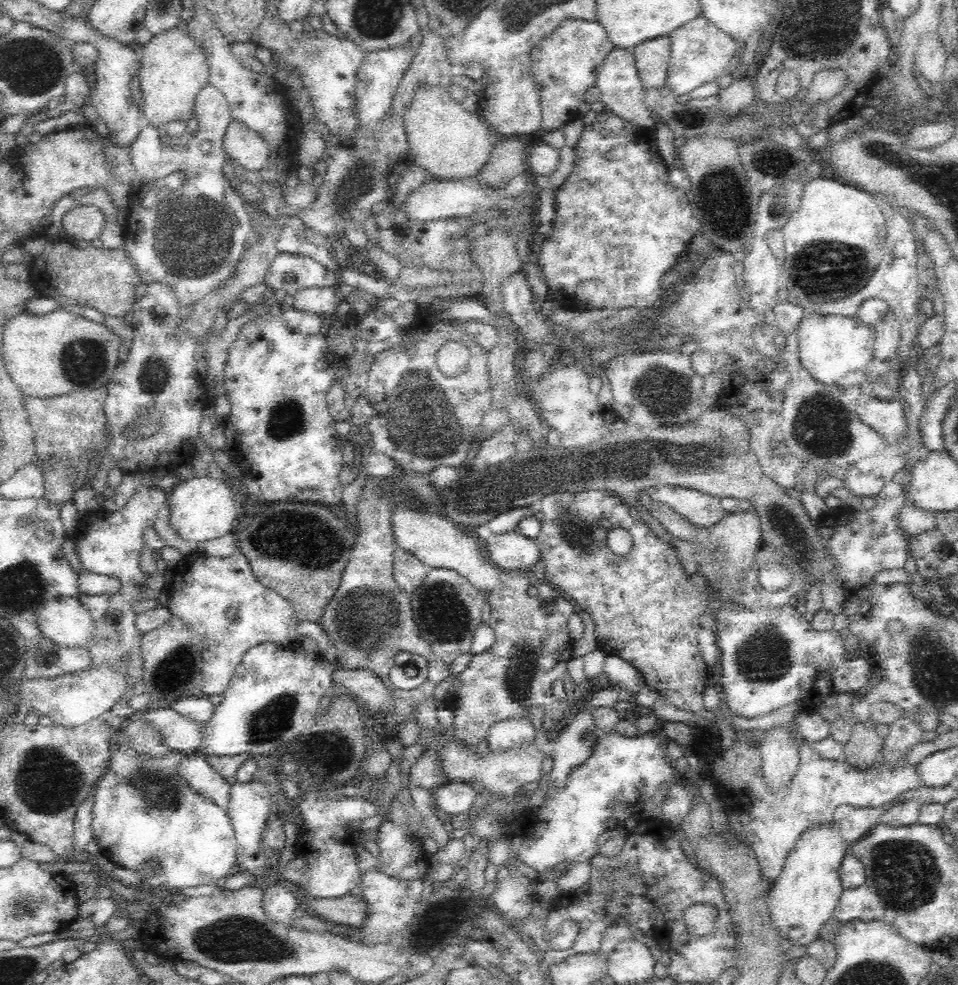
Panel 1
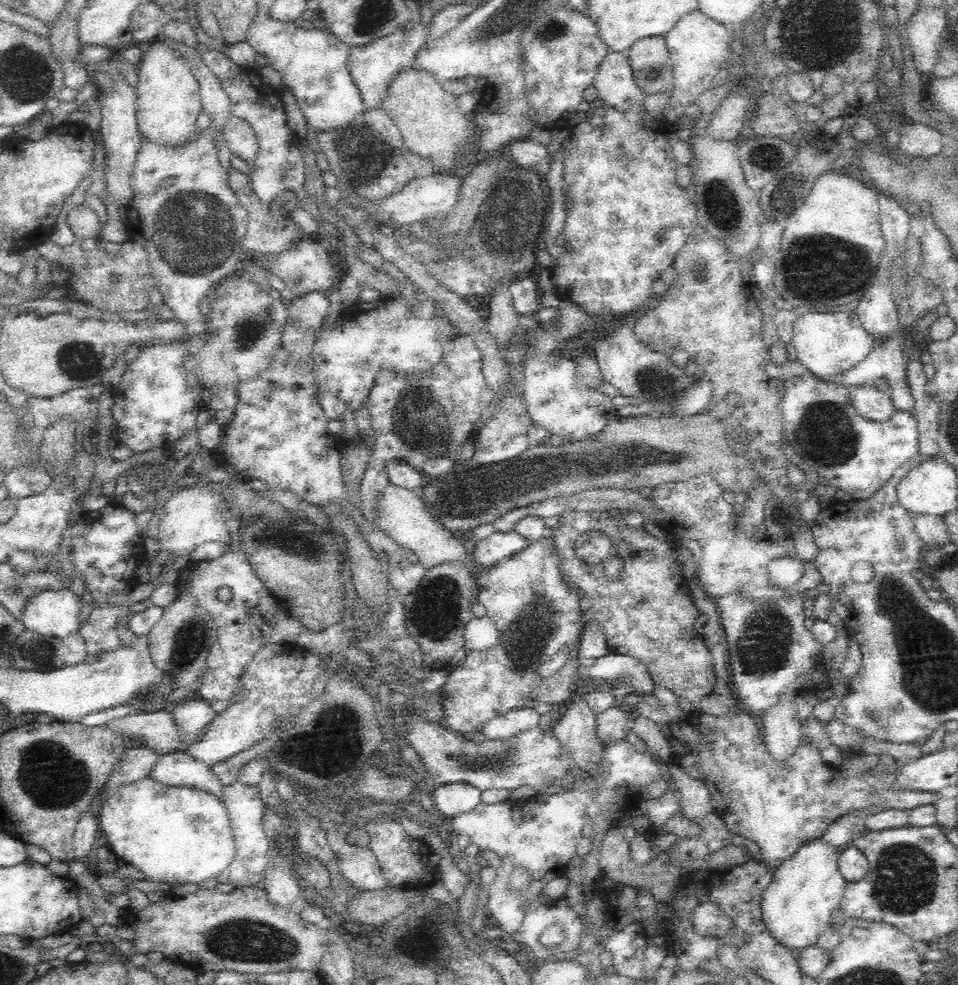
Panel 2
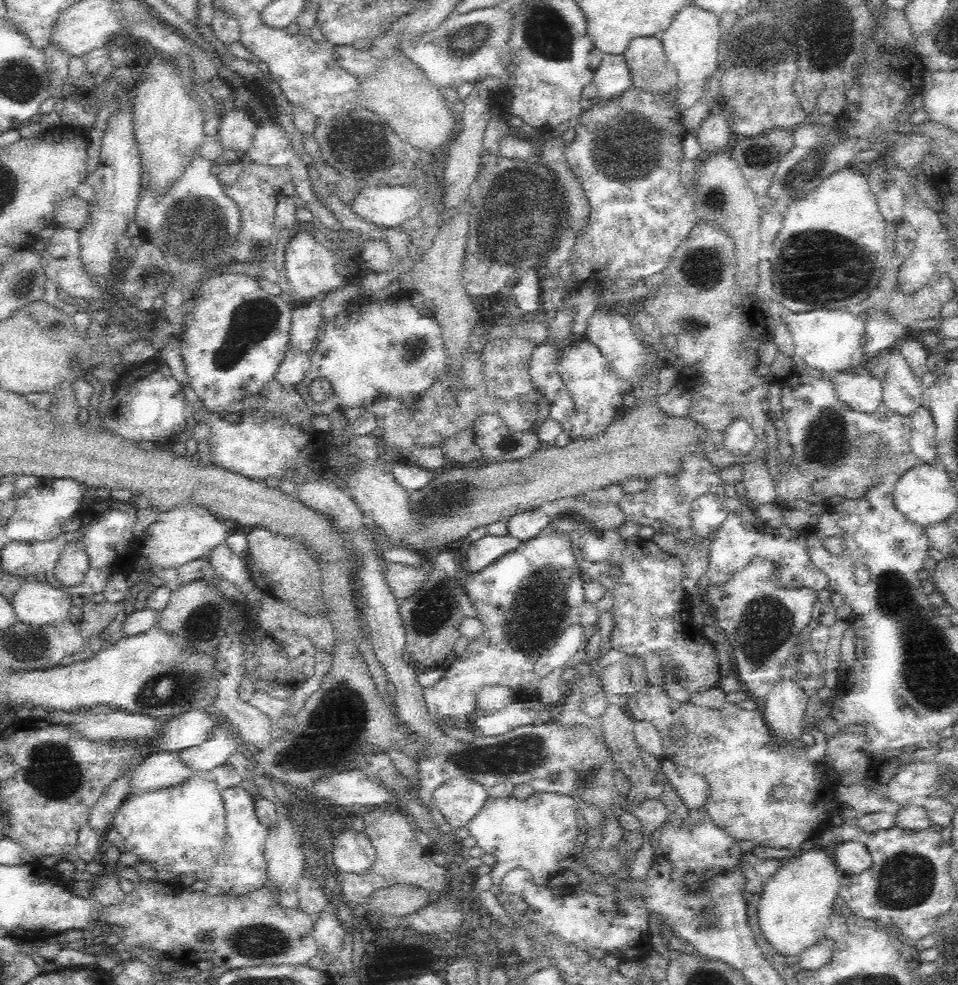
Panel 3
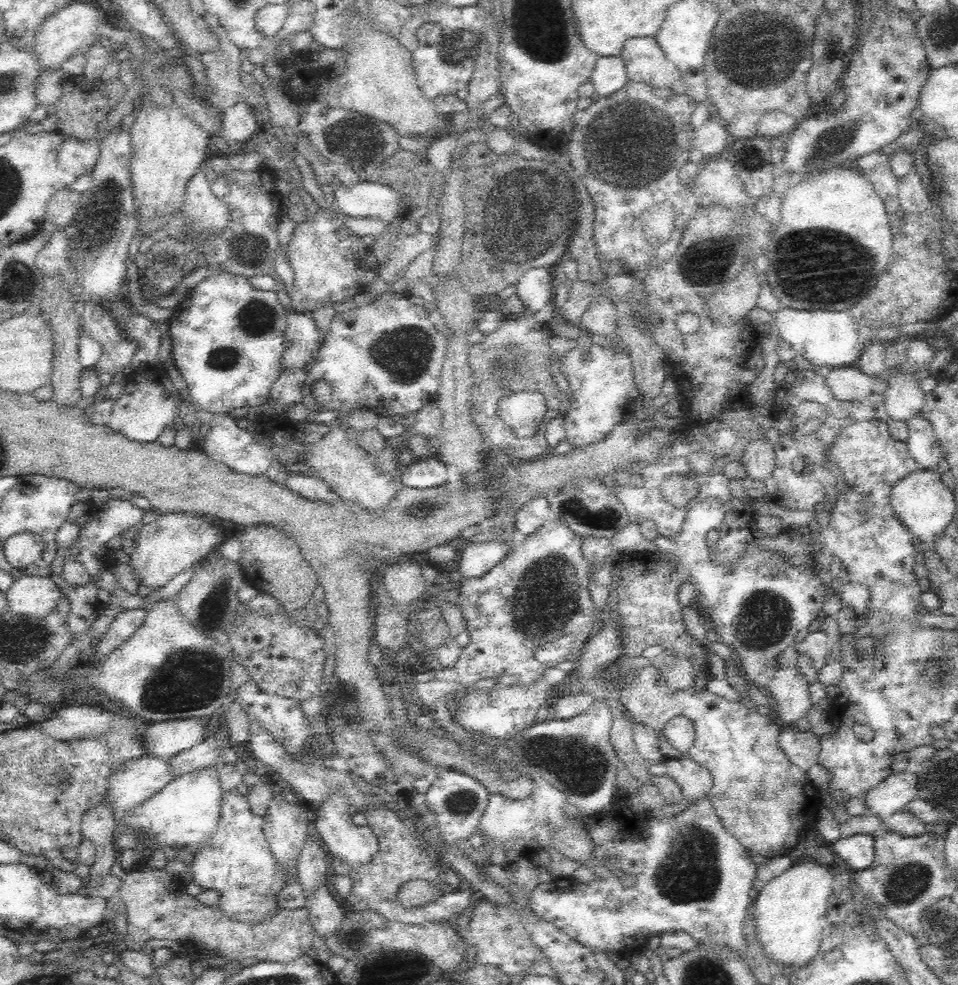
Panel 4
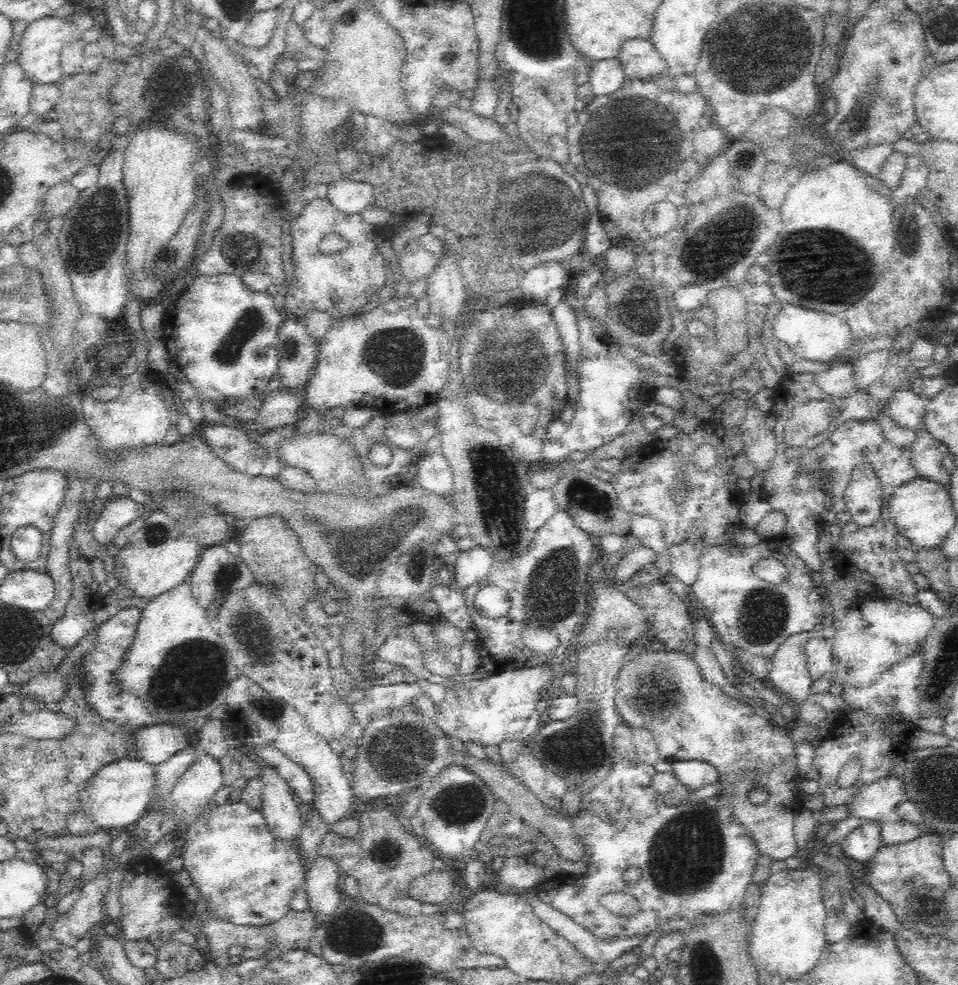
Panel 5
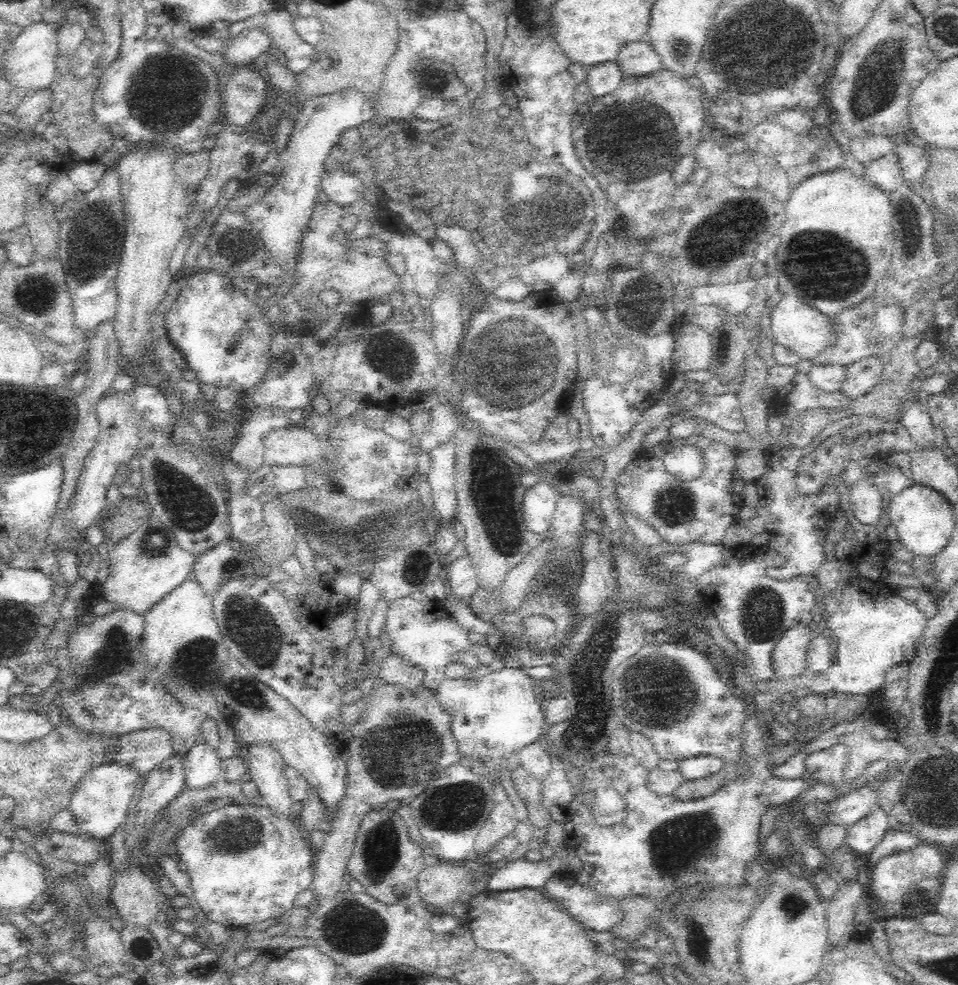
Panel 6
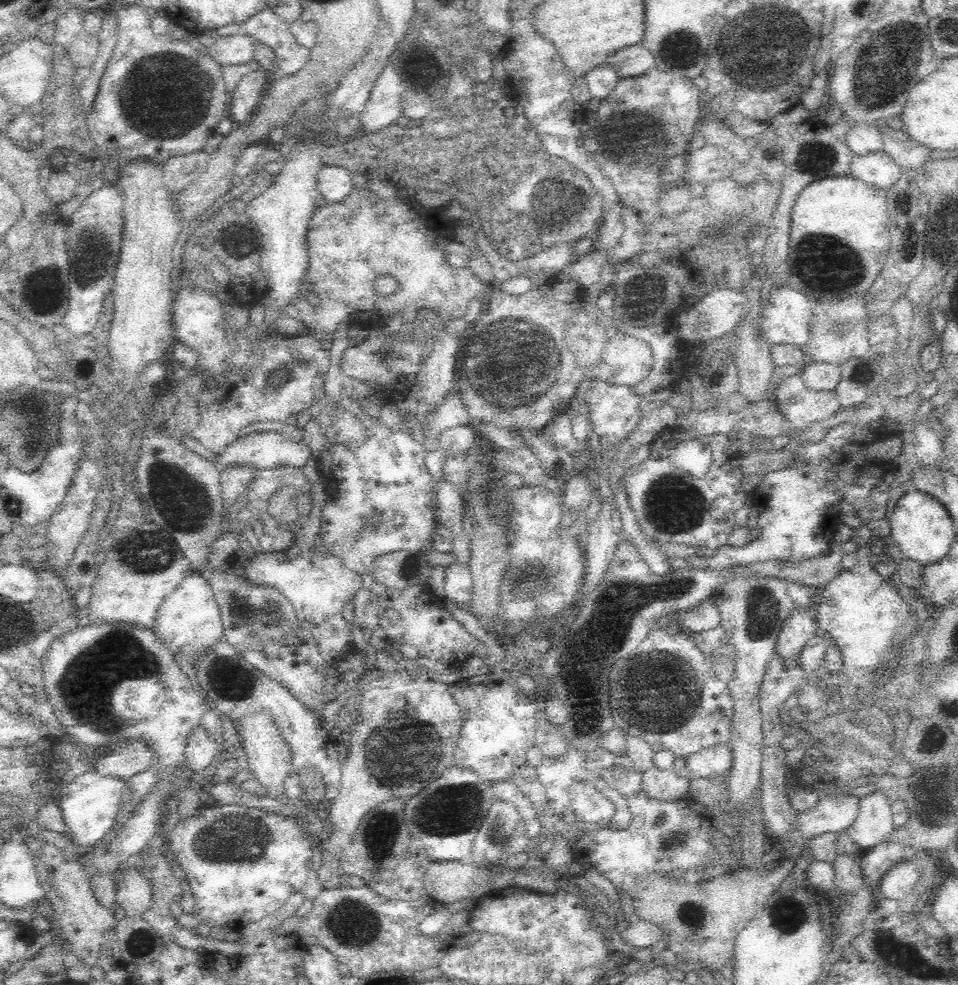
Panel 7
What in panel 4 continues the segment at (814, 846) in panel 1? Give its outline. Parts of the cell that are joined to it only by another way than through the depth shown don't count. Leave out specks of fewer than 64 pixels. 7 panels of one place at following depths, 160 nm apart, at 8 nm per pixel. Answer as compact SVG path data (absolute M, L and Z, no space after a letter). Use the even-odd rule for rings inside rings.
M803 859L769 880L752 901L756 937L768 958L781 966L803 967L819 953L822 934L829 924L826 919L828 898L836 891L834 884L837 884L828 867Z

